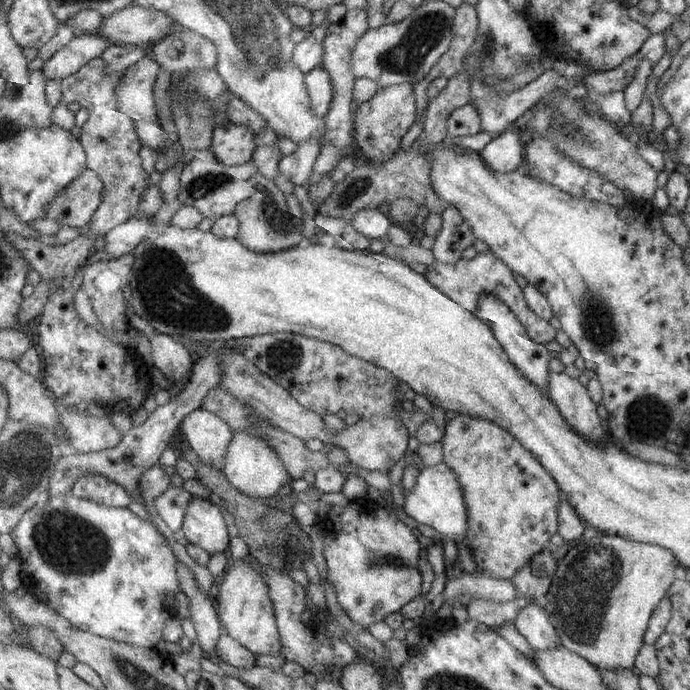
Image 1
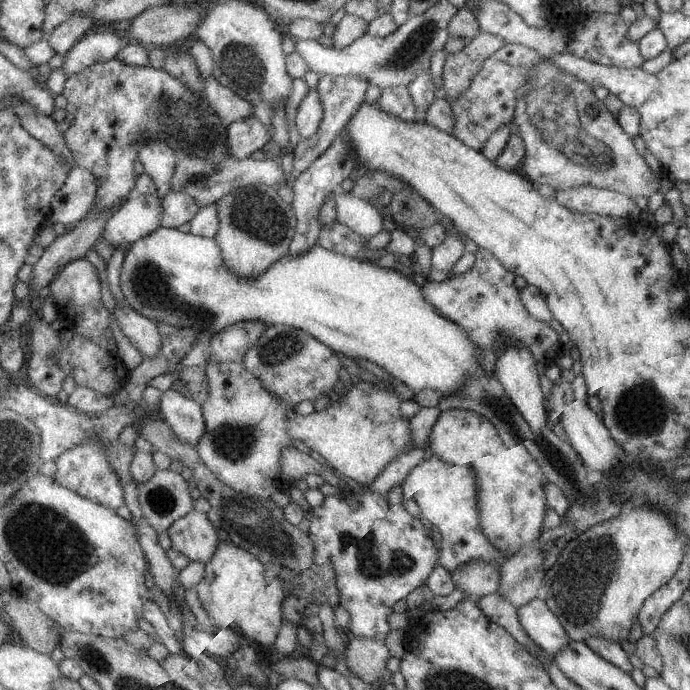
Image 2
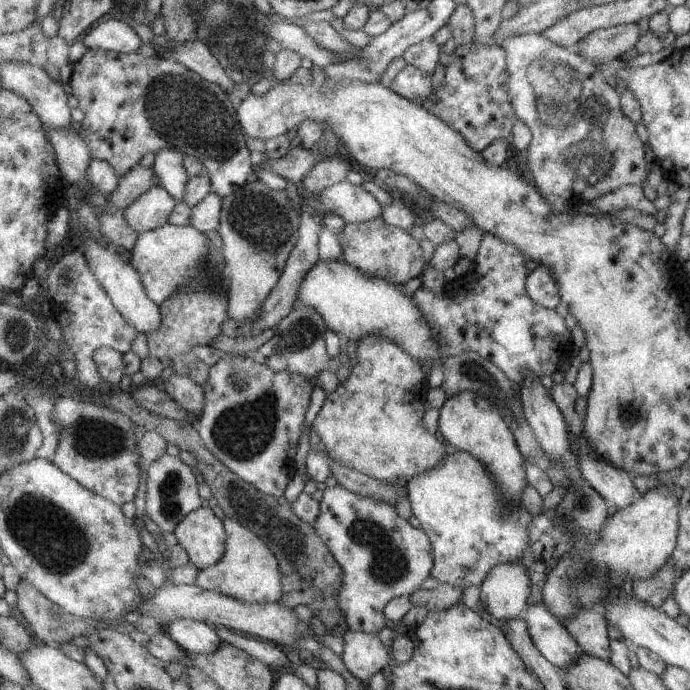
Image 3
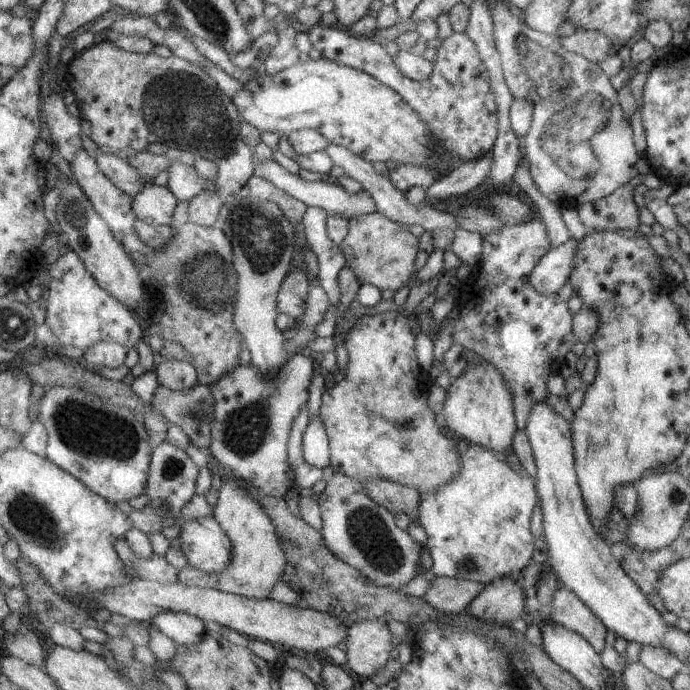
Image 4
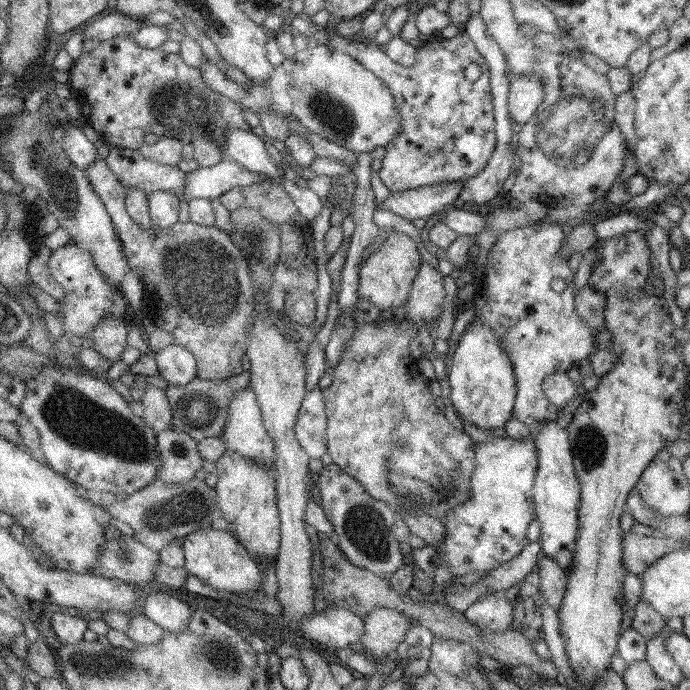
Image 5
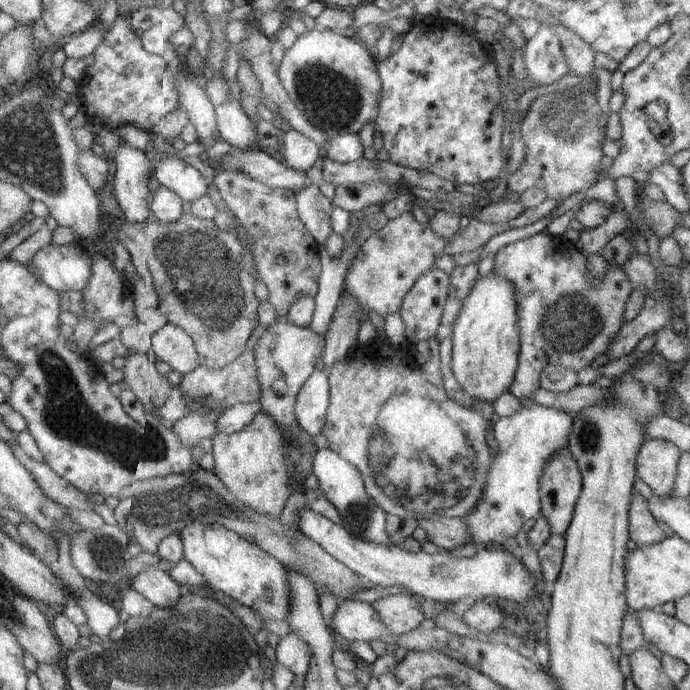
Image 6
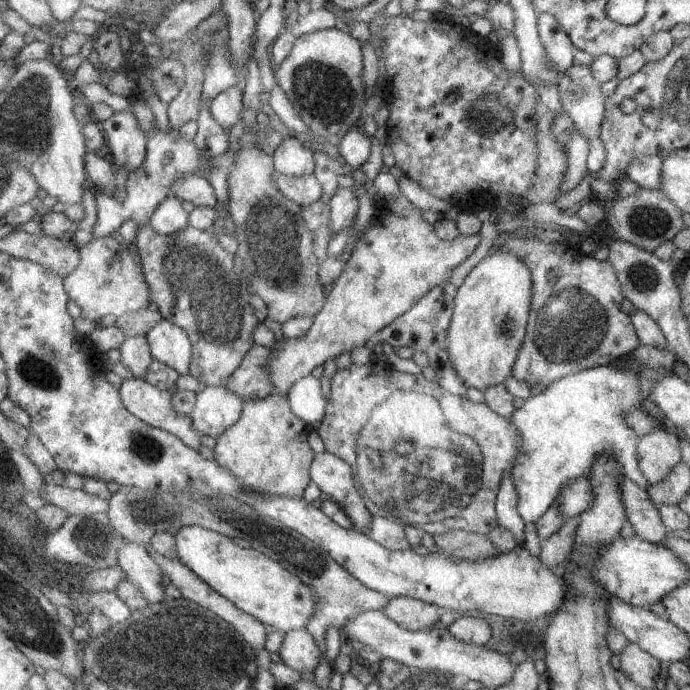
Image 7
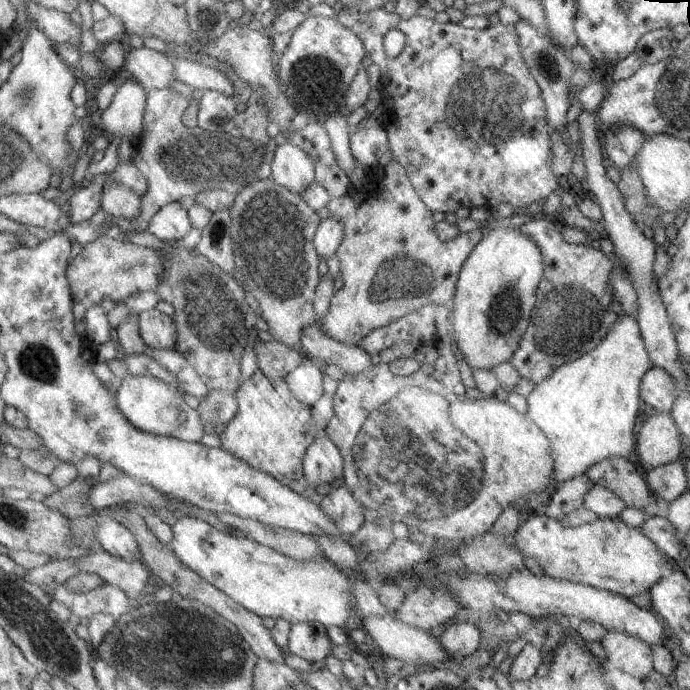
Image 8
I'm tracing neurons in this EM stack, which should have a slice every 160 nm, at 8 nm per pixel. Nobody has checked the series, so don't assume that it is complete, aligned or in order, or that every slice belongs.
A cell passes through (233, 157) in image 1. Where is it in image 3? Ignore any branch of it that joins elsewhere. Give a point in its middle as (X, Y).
(647, 406)

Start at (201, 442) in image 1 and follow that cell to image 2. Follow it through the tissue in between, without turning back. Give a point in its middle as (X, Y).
(187, 416)

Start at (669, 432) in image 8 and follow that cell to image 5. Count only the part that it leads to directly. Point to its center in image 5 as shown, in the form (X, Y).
(662, 486)

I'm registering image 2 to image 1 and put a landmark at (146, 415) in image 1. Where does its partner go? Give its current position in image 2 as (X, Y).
(132, 416)

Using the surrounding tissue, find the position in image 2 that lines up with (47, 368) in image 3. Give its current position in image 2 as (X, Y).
(41, 372)

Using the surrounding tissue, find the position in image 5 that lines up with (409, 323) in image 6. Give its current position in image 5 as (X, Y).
(408, 331)

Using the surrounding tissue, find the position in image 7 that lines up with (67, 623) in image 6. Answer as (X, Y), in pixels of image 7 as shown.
(68, 615)

